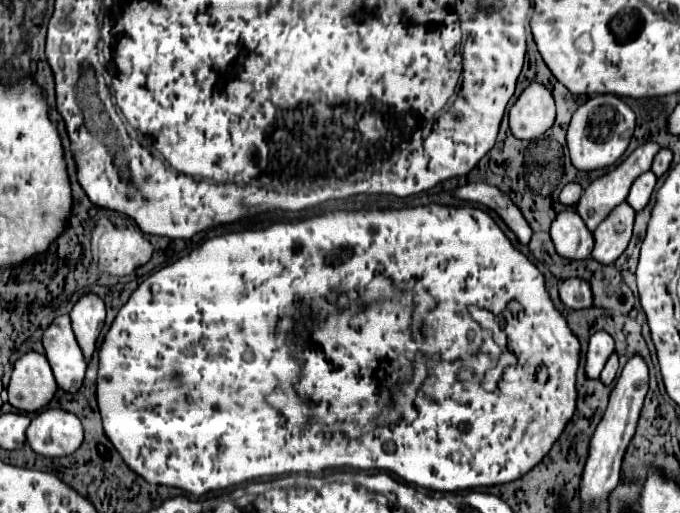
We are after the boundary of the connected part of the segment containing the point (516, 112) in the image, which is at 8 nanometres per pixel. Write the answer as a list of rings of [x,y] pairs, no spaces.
[[[538,81],[530,83],[508,111],[510,129],[516,139],[536,139],[544,135],[556,117],[552,93]]]

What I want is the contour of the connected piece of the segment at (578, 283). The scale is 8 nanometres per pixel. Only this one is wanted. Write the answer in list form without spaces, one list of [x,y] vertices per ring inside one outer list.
[[[566,279],[560,283],[560,301],[568,309],[592,307],[592,289],[582,279]]]

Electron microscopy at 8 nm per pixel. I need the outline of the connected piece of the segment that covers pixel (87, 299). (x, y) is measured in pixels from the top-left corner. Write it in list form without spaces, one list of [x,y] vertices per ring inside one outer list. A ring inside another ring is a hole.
[[[84,295],[70,313],[72,331],[86,361],[90,361],[96,351],[96,341],[100,329],[104,327],[104,319],[106,319],[106,307],[104,301],[96,295]]]

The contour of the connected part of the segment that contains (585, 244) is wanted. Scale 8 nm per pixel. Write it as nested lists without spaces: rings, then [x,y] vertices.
[[[572,209],[558,213],[558,217],[552,221],[550,237],[556,253],[564,259],[588,259],[594,247],[592,233]]]

